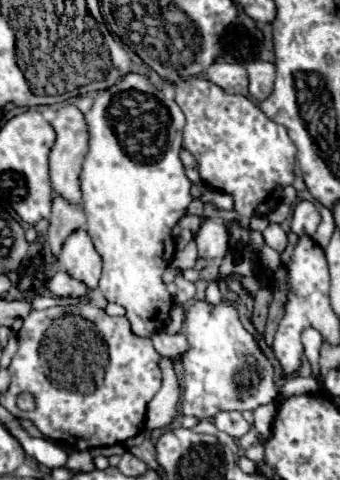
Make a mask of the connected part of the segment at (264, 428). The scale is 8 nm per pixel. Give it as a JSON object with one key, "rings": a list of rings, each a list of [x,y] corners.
{"rings":[[[268,403],[268,405],[262,405],[254,411],[254,431],[258,435],[264,435],[268,437],[272,433],[272,423],[274,423],[274,417],[276,417],[276,411],[278,411],[278,405],[276,403]]]}

